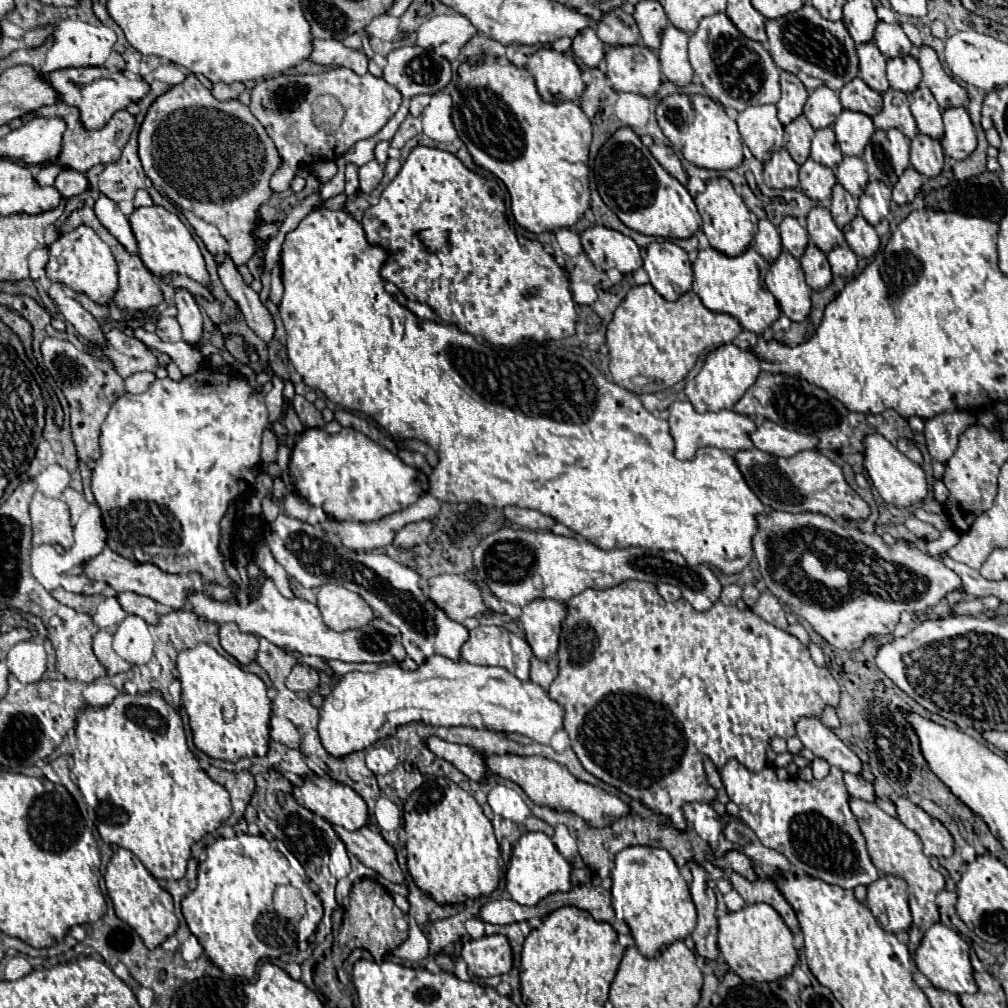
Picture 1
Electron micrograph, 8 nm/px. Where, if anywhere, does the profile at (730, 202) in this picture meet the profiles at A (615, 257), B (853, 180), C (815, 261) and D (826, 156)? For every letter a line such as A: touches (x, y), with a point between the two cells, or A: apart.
A: apart
B: apart
C: apart
D: apart

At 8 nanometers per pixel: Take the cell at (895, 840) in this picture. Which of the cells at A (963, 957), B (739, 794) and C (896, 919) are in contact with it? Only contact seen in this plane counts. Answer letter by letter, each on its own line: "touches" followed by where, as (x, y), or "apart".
A: touches (923, 936)
B: touches (864, 837)
C: touches (907, 894)

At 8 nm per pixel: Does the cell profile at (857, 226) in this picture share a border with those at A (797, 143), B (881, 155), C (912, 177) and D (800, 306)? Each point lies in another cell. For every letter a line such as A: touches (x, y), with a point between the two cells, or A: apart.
A: apart
B: apart
C: apart
D: apart

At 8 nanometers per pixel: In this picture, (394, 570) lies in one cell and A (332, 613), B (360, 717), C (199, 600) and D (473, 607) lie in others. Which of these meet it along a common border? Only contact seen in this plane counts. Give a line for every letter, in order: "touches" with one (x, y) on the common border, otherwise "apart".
A: touches (353, 592)
B: touches (443, 656)
C: touches (399, 632)
D: touches (442, 609)

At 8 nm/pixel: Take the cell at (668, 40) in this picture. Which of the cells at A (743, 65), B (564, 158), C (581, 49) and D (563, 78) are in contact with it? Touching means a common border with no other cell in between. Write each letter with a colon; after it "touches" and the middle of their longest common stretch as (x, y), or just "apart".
A: touches (689, 59)
B: apart
C: apart
D: apart

